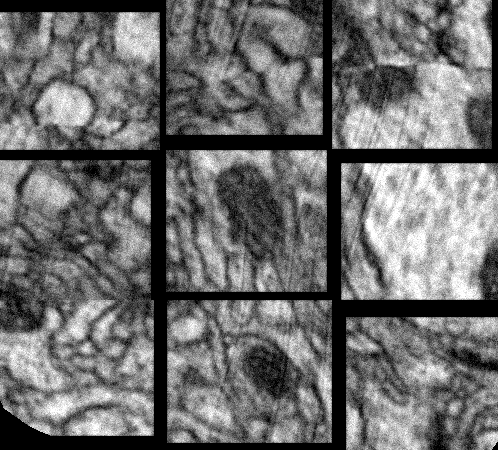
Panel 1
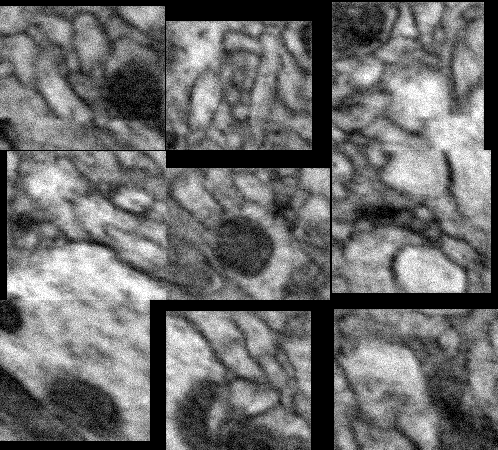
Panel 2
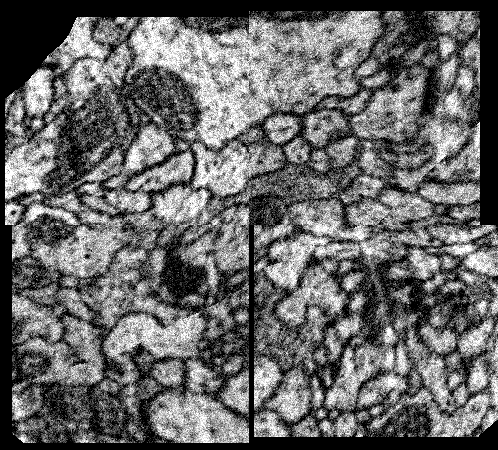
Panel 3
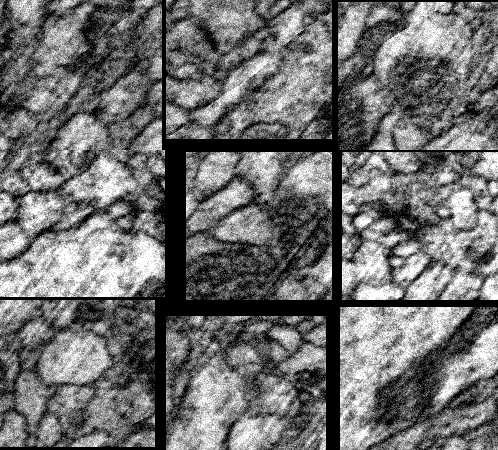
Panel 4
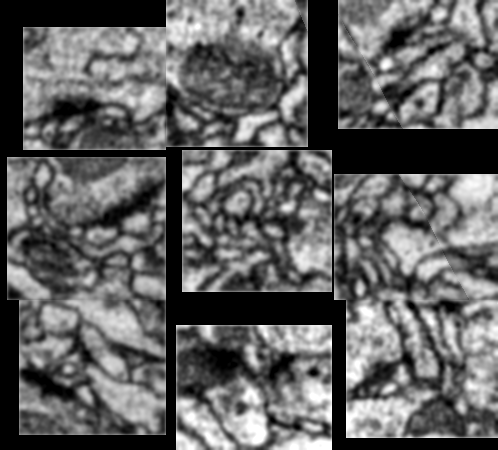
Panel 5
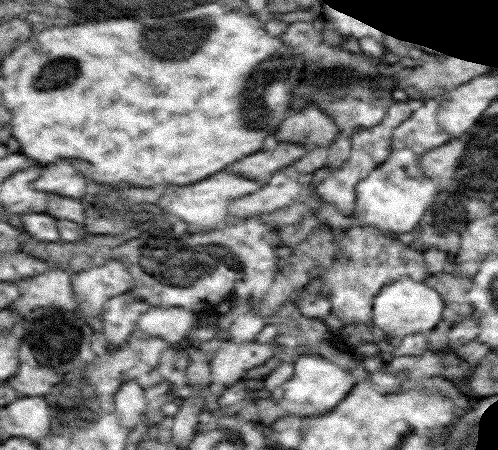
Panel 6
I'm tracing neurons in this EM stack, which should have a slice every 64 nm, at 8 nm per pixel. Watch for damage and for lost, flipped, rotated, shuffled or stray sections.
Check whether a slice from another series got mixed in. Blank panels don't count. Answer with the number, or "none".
5

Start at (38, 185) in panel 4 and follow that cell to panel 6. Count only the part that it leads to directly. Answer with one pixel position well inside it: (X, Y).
(40, 227)

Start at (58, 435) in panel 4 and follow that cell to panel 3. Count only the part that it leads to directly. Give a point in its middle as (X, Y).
(71, 299)

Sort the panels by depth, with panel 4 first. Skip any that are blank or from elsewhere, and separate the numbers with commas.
4, 3, 1, 2, 6

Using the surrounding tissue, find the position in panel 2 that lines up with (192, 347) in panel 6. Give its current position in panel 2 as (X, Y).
(281, 175)

